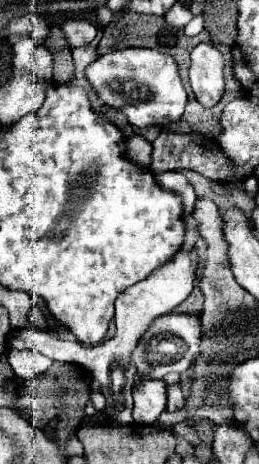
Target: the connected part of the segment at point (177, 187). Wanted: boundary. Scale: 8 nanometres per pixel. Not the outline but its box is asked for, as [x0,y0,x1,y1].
[156,172,198,216]

